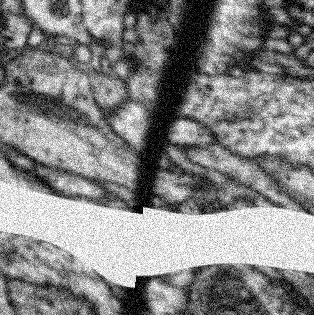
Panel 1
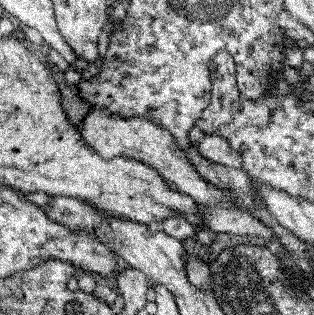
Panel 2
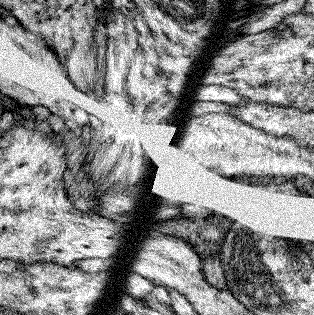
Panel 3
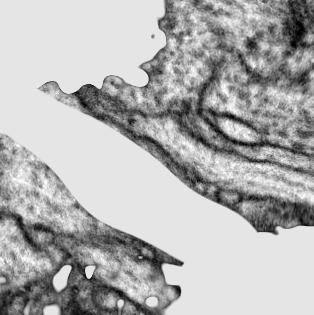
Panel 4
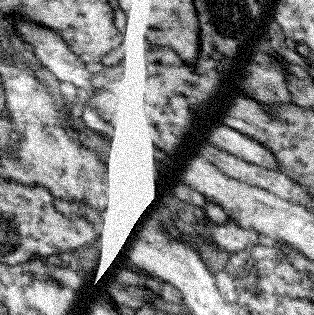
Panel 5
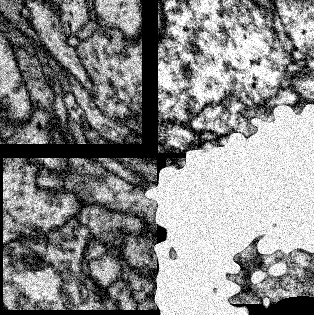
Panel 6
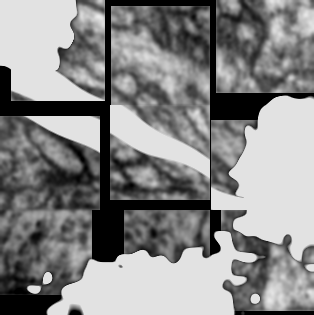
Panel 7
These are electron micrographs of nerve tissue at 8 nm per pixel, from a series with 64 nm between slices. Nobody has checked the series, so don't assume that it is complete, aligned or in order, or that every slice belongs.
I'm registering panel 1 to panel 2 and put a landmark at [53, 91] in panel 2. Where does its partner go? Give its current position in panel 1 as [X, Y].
[82, 82]

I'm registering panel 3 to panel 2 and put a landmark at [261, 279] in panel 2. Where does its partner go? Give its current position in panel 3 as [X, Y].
[264, 256]

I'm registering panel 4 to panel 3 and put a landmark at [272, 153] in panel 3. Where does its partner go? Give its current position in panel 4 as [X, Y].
[285, 181]

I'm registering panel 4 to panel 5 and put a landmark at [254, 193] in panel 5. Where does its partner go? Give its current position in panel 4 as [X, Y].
[261, 166]

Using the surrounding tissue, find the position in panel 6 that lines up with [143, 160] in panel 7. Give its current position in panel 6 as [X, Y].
[174, 144]

